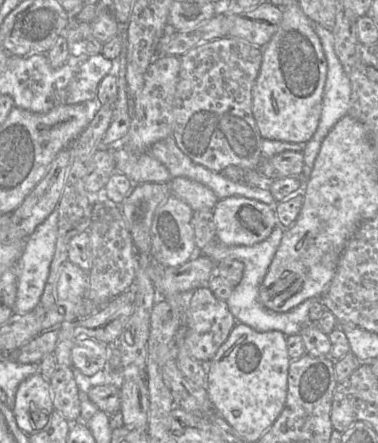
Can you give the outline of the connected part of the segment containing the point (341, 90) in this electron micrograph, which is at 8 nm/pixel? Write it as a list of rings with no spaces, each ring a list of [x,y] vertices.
[[[318,23],[314,24],[314,31],[320,39],[326,60],[327,60],[327,77],[322,97],[322,110],[319,119],[319,123],[314,135],[309,141],[305,143],[302,151],[304,157],[304,165],[301,177],[303,180],[308,180],[314,165],[314,161],[319,153],[322,141],[333,128],[333,126],[344,116],[348,115],[348,111],[351,105],[351,84],[350,80],[344,72],[343,66],[340,63],[337,55],[334,51],[334,37],[332,31],[326,29]]]

